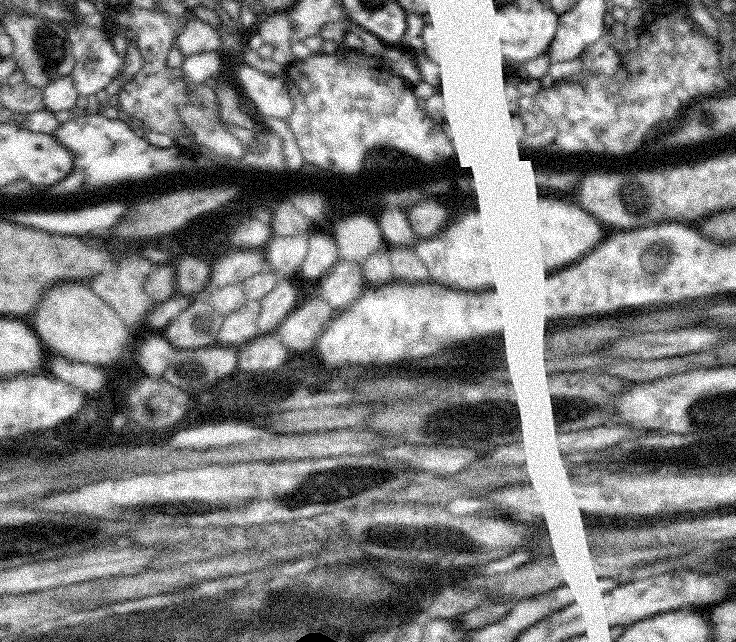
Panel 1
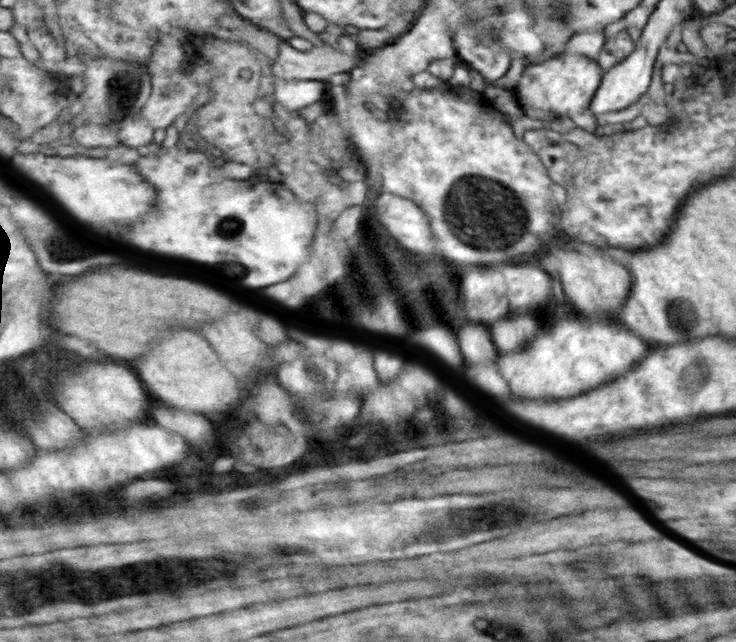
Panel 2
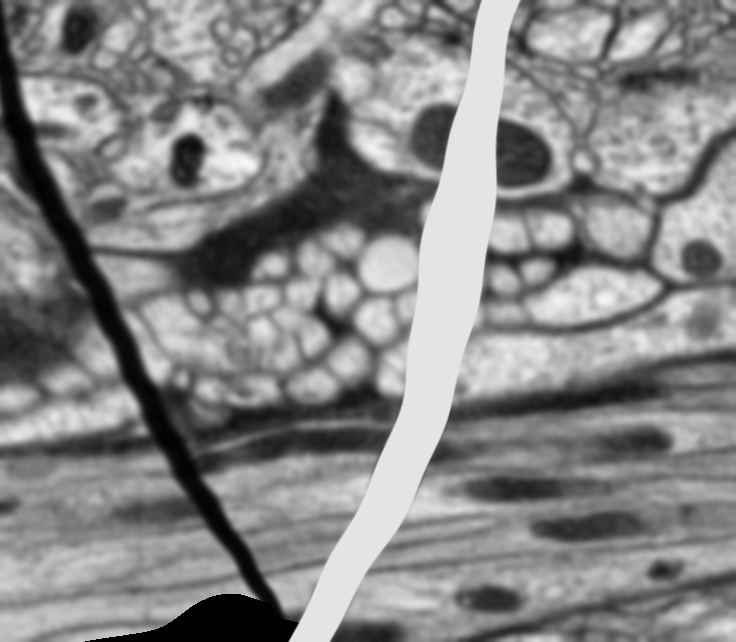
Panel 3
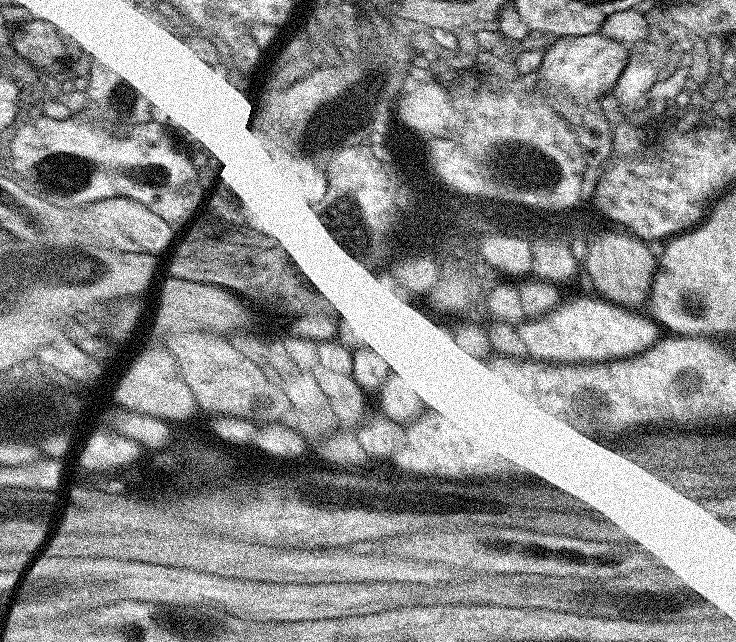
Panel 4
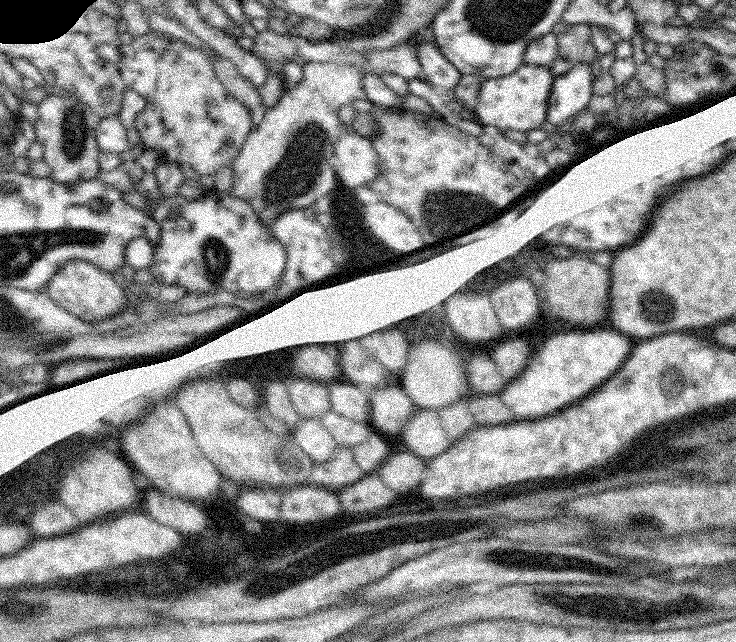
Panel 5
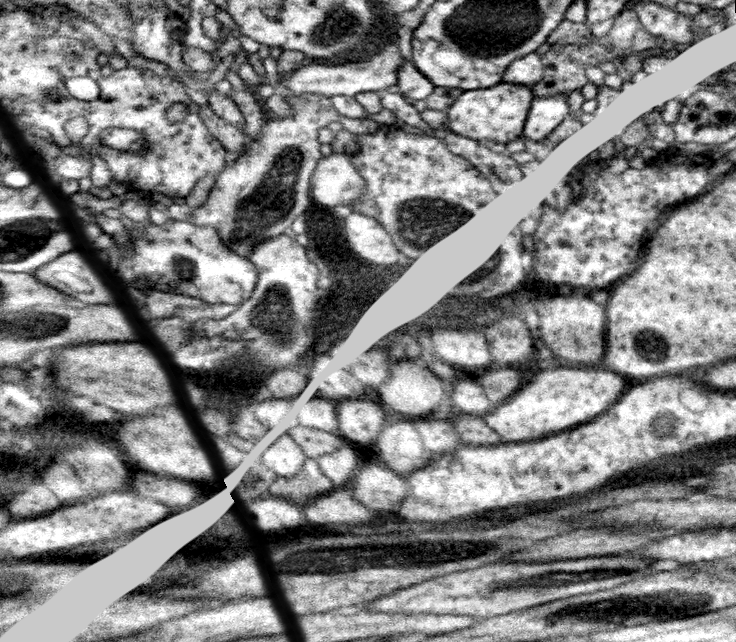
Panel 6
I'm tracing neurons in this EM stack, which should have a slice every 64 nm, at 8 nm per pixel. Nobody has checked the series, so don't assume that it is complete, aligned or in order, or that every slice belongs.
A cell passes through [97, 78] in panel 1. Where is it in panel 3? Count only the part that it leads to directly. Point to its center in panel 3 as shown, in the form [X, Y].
[120, 36]

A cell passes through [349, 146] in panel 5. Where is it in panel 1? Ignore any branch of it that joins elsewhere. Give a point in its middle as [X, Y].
[271, 97]

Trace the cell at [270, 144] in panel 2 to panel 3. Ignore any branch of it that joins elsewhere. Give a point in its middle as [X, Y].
[182, 7]

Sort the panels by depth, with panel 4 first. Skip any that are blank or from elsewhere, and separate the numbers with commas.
4, 6, 5, 3, 2, 1

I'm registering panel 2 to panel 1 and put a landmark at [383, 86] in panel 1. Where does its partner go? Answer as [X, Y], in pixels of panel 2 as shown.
[484, 120]

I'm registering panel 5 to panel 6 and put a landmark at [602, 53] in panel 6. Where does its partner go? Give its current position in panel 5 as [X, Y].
[614, 27]

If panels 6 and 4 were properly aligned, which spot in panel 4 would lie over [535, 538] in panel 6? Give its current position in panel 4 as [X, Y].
[518, 505]

